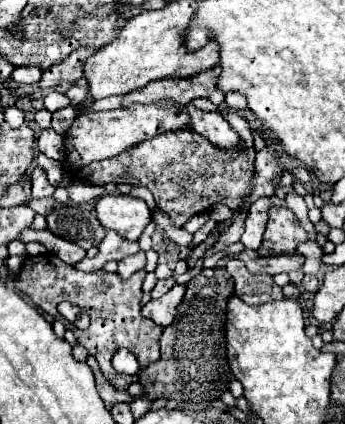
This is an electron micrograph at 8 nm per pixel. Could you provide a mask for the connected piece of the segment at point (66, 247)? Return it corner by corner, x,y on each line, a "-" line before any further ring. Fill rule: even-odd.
29,229
27,233
23,233
23,237
19,237
23,243
31,243
31,241
39,241
41,245
45,245
45,249
53,255
57,255
61,261
65,263
71,263
71,265
77,265
83,257
85,257
85,251
75,247
75,243
69,243
69,241
63,241
63,239
55,239
53,233
49,229
45,231
35,231
35,229

